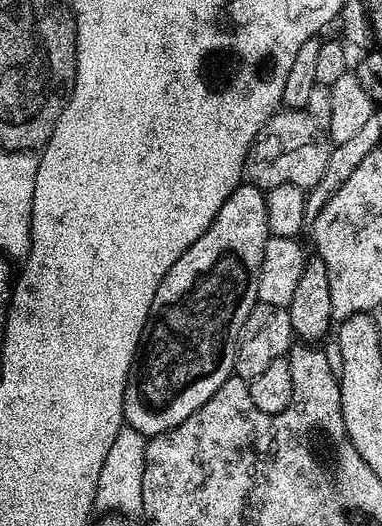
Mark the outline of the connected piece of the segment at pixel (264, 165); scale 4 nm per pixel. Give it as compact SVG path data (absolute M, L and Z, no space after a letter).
M278 109L263 125L247 153L244 178L262 189L275 185L299 185L308 189L319 185L319 177L327 170L330 150L326 128L317 124L308 111Z

